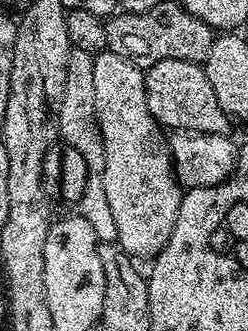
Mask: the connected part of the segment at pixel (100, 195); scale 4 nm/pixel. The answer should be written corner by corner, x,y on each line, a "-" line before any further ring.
71,49
68,60
68,80
64,84
64,100
60,104
60,116
58,117
58,133
65,145
76,148
80,156
88,164
88,180
84,192
76,203
77,213
82,215
88,224
92,224
92,232
96,232
99,243
117,243
116,223
112,220
112,211
108,209
108,200
104,196
104,184
102,173
104,172
104,148
102,136
98,132
98,123
94,120
96,108
96,88
92,88
92,68
94,59
92,55
83,50

